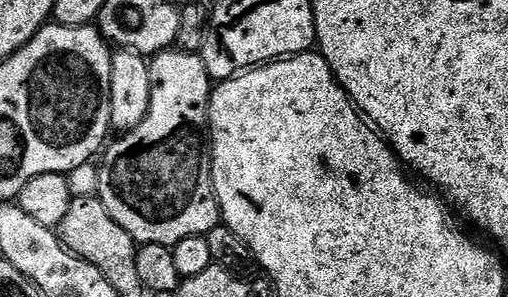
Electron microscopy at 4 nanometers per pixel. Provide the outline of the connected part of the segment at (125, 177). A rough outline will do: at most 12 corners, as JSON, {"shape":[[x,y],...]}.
{"shape":[[198,53],[150,61],[148,115],[101,154],[96,196],[135,243],[220,224]]}

